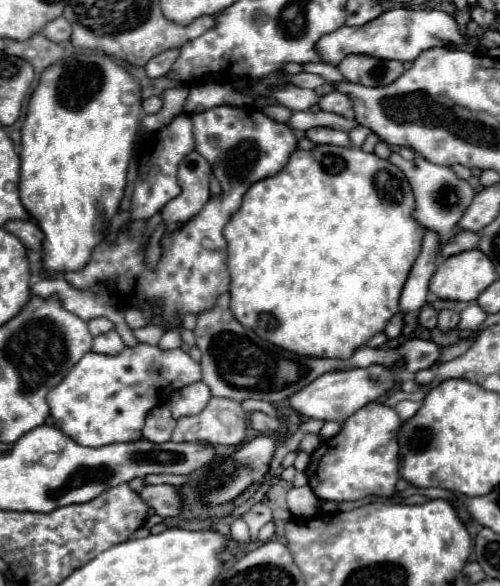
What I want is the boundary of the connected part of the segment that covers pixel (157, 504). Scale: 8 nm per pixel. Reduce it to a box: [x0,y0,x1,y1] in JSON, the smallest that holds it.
[141,485,181,517]

